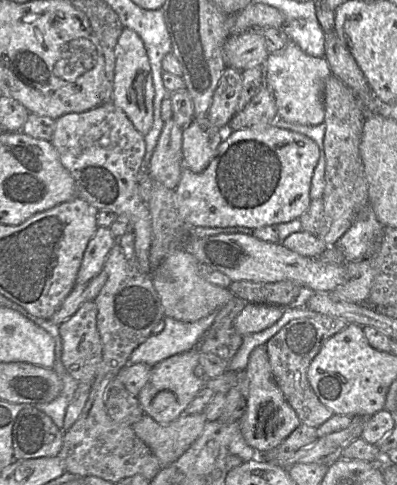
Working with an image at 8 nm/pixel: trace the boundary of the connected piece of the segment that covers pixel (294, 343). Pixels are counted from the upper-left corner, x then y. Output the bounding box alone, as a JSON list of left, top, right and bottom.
[266,314,346,428]

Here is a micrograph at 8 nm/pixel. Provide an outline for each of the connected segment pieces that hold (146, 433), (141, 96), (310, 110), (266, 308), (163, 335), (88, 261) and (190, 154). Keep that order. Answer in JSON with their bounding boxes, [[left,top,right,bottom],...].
[[133,413,208,469],[112,27,153,136],[265,40,331,126],[233,303,286,336],[129,310,219,367],[75,227,115,284],[182,116,226,173]]

